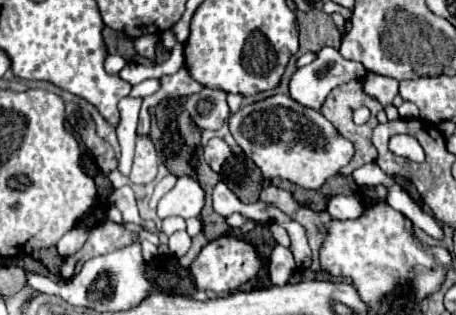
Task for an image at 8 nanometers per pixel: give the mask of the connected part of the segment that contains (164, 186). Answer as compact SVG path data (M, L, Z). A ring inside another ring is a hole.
M169 174L169 176L165 176L161 182L157 182L155 192L153 192L153 196L151 196L151 208L157 206L157 202L161 200L161 196L163 196L165 192L169 192L169 190L175 186L175 182L177 182L177 178L175 178L173 174Z

